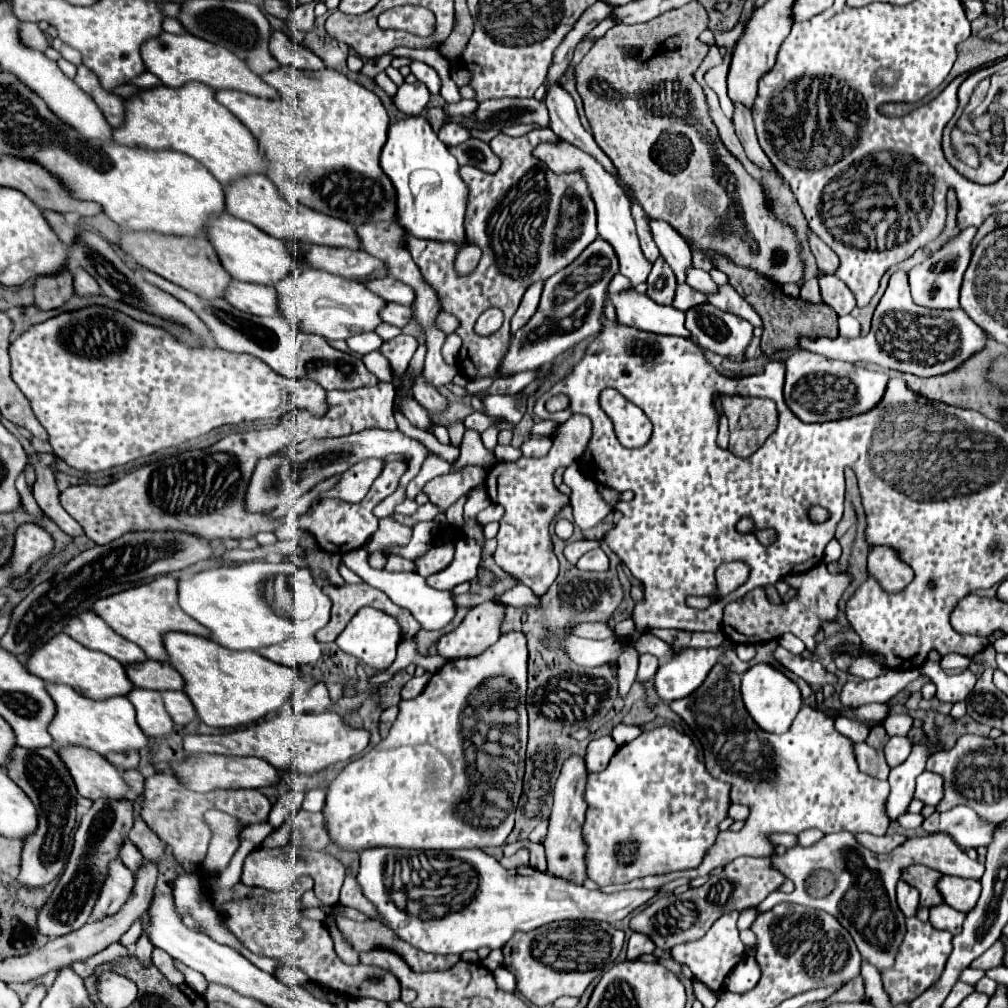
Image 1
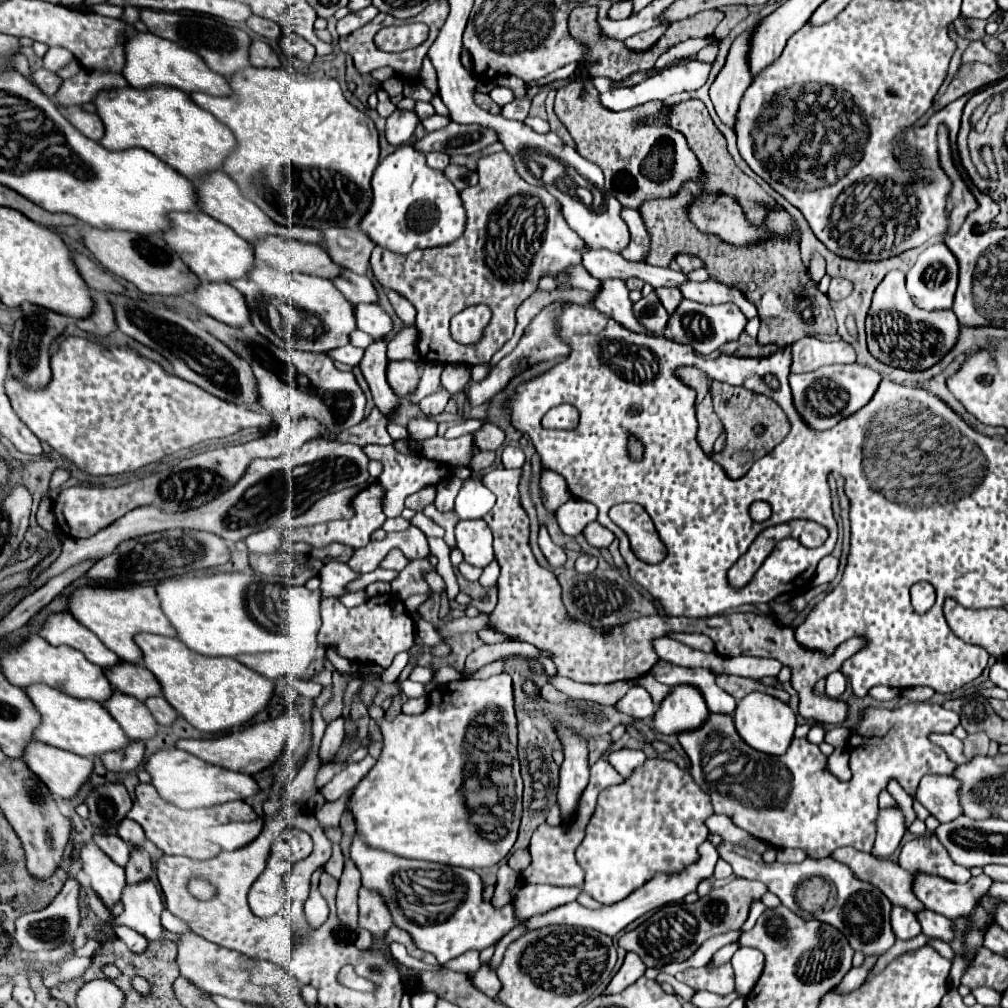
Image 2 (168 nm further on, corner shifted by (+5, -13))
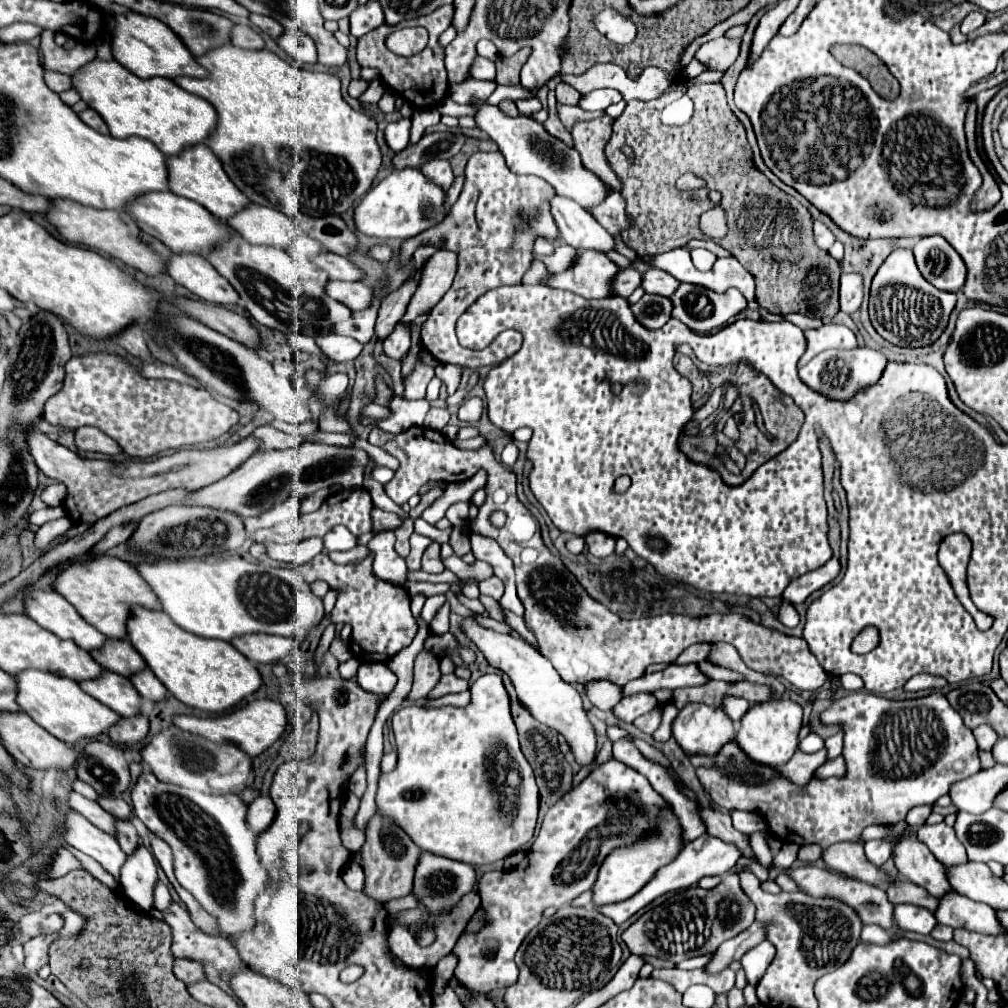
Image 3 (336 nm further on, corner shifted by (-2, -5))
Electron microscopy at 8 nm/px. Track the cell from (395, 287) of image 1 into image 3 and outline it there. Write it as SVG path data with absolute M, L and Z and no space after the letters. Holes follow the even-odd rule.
M335 253L319 255L317 259L313 259L313 263L319 269L327 271L329 277L335 281L363 281L363 277L365 277L365 271L361 267L351 263L347 257L341 257Z

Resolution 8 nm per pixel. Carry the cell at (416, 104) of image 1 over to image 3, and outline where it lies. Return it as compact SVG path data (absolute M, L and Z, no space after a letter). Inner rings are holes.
M403 117L399 121L393 121L385 129L385 139L387 145L393 151L403 151L409 145L409 133L411 133L411 119Z

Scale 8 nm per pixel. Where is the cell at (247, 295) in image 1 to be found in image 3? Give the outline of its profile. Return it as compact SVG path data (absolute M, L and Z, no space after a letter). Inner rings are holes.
M177 255L169 261L167 273L193 295L215 305L235 305L239 295L233 285L217 273L211 263L201 255Z

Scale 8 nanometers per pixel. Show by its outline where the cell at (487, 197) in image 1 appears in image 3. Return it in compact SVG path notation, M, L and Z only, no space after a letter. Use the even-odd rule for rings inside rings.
M477 151L469 157L465 169L465 185L441 225L401 243L399 247L399 267L405 267L413 253L421 245L435 245L443 251L457 253L457 275L451 289L443 295L439 305L433 307L429 319L421 327L421 345L441 363L459 363L463 367L479 369L485 365L495 365L521 349L523 337L519 331L509 329L495 337L495 341L483 351L465 349L459 345L455 335L457 317L491 289L505 285L519 285L523 275L533 263L533 245L539 237L547 241L557 241L559 229L551 215L551 199L555 189L541 177L521 177L509 171L501 151Z

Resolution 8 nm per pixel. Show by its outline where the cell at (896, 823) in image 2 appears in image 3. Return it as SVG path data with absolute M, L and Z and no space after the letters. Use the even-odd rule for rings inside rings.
M887 837L887 839L873 839L873 841L867 841L865 843L865 855L867 855L867 859L871 861L871 863L875 863L875 865L883 865L887 859L889 859L889 855L891 855L891 851L893 851L893 839L891 837Z

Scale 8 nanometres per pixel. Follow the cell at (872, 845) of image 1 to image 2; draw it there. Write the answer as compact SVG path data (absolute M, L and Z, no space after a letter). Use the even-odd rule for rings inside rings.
M854 847L836 849L832 859L850 867L856 879L878 887L892 901L892 905L902 905L914 913L924 909L912 891L913 876L891 860L876 859L870 853L856 851Z

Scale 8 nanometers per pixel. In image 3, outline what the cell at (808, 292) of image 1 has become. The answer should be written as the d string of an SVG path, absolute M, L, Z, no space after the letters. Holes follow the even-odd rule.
M815 223L815 243L817 243L821 249L825 249L825 251L829 251L831 245L835 243L833 233L831 233L823 223Z

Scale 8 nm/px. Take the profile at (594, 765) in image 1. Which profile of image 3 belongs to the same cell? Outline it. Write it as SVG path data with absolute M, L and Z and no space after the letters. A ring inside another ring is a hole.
M609 759L607 763L595 767L577 787L563 795L547 811L539 837L533 841L523 867L509 873L489 871L481 877L479 895L481 905L487 911L487 925L477 935L463 933L453 949L459 957L455 977L463 983L463 987L485 995L513 985L519 975L513 961L515 951L525 935L541 921L543 909L549 905L567 905L577 895L591 889L605 855L609 855L615 847L635 843L647 829L653 827L653 815L657 815L663 805L665 799L653 791L649 781L617 759ZM577 855L577 869L583 869L583 875L575 877L571 883L561 883L555 869L559 869L567 857Z

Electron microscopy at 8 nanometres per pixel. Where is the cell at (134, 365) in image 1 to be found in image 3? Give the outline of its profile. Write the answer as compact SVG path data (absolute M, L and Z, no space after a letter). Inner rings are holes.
M85 353L81 357L71 357L65 365L65 385L43 405L43 419L51 425L59 425L77 431L83 425L101 429L105 435L117 441L127 457L145 459L167 449L179 449L185 445L195 445L201 441L215 439L227 433L239 423L239 413L229 405L217 401L209 391L191 387L179 381L161 381L143 377L125 357L113 353Z

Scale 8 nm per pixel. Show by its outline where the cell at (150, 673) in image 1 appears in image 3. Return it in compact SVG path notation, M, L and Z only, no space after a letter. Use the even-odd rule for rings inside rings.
M109 639L105 647L91 651L91 655L103 669L119 673L123 677L131 677L147 669L147 663L143 661L143 657L127 639Z

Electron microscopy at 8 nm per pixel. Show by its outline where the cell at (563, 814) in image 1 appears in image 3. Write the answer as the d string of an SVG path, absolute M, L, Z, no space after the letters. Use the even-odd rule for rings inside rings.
M467 617L463 621L463 629L465 633L471 637L471 641L479 647L479 651L485 655L485 659L505 671L511 679L511 683L517 689L517 697L519 701L529 709L529 713L545 723L547 727L555 729L557 733L561 733L565 737L565 741L569 743L575 761L581 767L589 767L595 763L595 753L597 753L597 737L595 737L595 729L581 705L581 695L577 693L577 689L569 683L565 683L557 671L553 669L553 665L549 663L549 659L545 659L537 649L533 649L531 645L513 639L511 635L503 635L503 633L495 633L489 631L481 625L477 625L477 621L473 617Z

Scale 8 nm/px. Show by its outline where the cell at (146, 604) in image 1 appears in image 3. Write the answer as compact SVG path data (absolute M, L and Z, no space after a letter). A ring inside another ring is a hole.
M101 555L97 559L87 561L75 561L67 565L55 581L55 591L61 593L87 623L91 623L97 631L101 631L109 639L127 637L127 619L131 613L131 605L161 611L161 603L155 591L147 585L147 581L139 575L139 571L129 563L109 555Z

